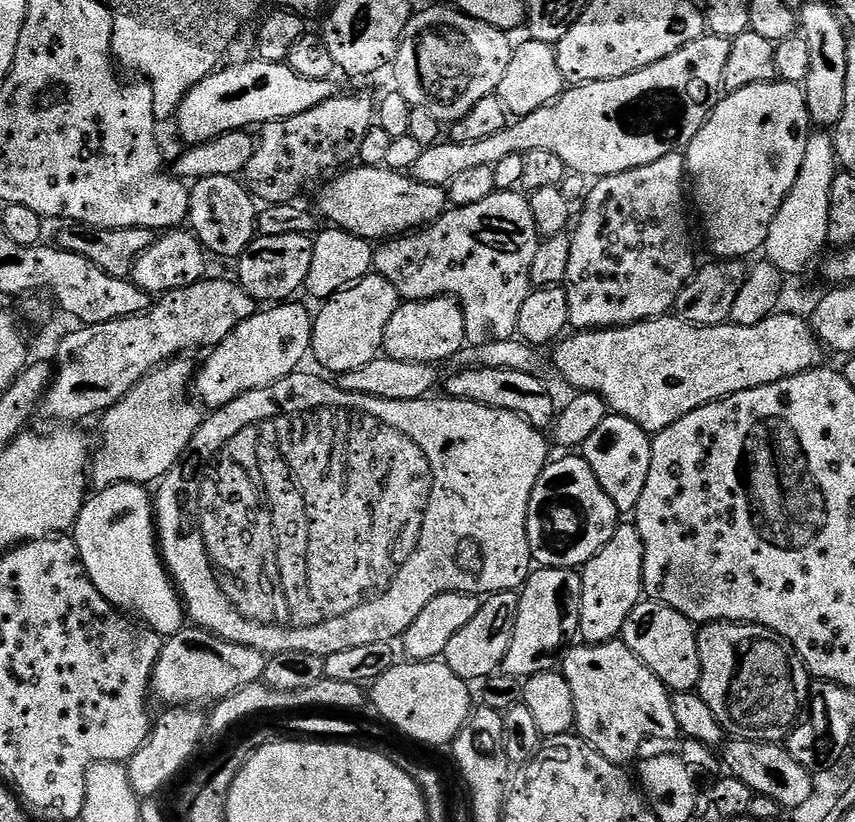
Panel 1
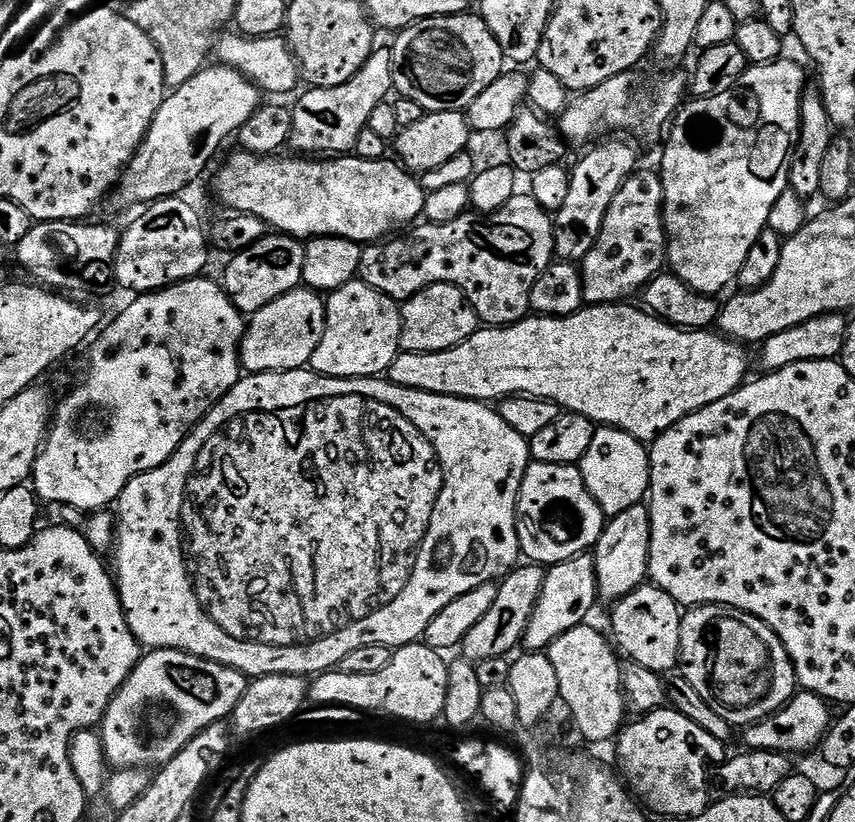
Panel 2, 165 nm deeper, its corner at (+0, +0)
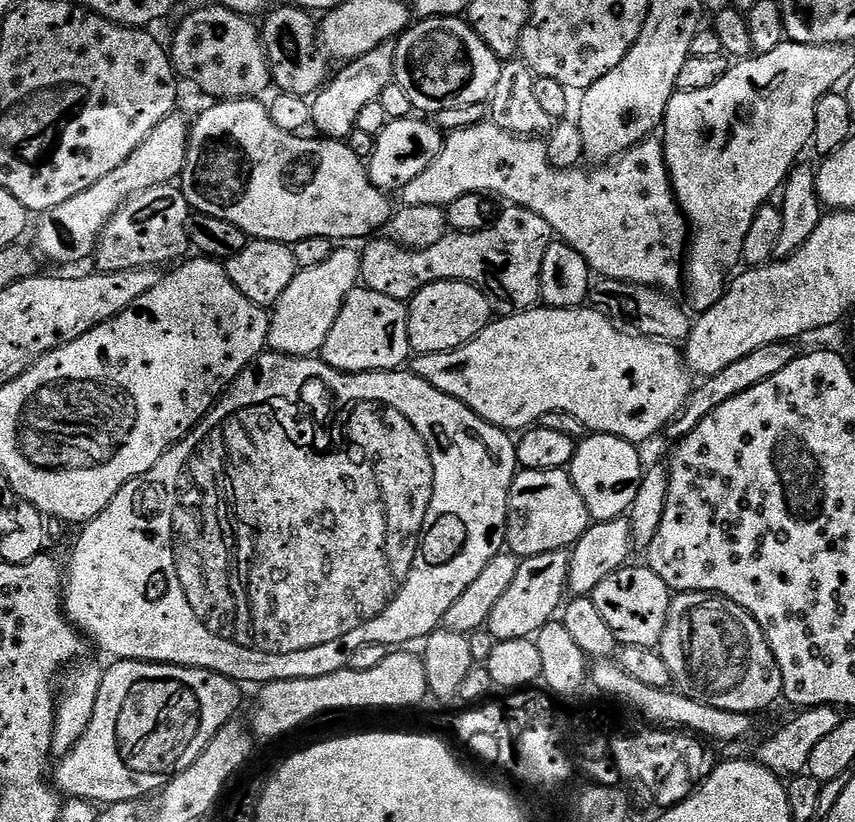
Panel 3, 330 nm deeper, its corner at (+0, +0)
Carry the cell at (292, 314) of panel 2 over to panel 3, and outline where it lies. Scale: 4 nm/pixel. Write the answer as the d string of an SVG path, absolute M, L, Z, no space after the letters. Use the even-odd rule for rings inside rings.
M340 246L333 251L326 262L318 266L310 266L297 271L295 278L286 286L286 290L277 298L270 312L268 321L268 348L280 352L283 356L310 356L315 357L320 347L326 342L326 334L330 334L334 322L344 305L344 297L349 296L360 280L360 252L352 246Z

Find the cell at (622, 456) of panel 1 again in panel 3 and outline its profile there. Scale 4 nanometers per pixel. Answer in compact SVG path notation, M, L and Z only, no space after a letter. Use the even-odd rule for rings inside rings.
M588 434L577 443L570 475L593 521L618 520L631 509L646 471L646 464L640 461L640 451L637 445L621 436Z

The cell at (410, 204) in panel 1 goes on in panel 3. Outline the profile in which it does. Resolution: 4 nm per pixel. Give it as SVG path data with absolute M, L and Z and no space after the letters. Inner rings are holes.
M260 98L209 104L212 105L196 121L191 121L184 171L178 177L179 187L195 211L234 222L234 226L251 239L273 240L289 246L302 238L326 238L333 242L363 241L379 233L376 231L379 228L381 231L392 219L394 205L388 201L391 200L389 193L374 186L367 163L360 160L344 140L311 140L308 134L281 130L279 126L274 126L269 105Z

